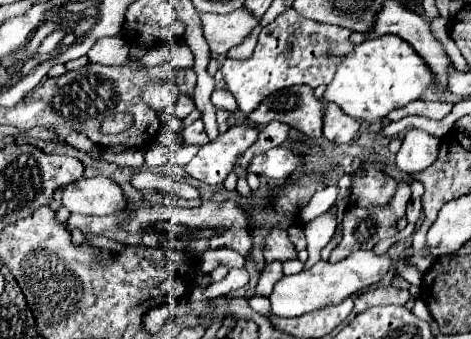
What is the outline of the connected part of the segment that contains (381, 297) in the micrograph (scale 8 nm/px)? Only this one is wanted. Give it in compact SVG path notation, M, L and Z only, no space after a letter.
M379 285L375 289L365 291L359 299L355 299L355 307L351 311L351 315L347 317L347 321L355 319L359 313L363 313L369 307L375 305L405 305L411 299L409 289L397 289L393 285Z

